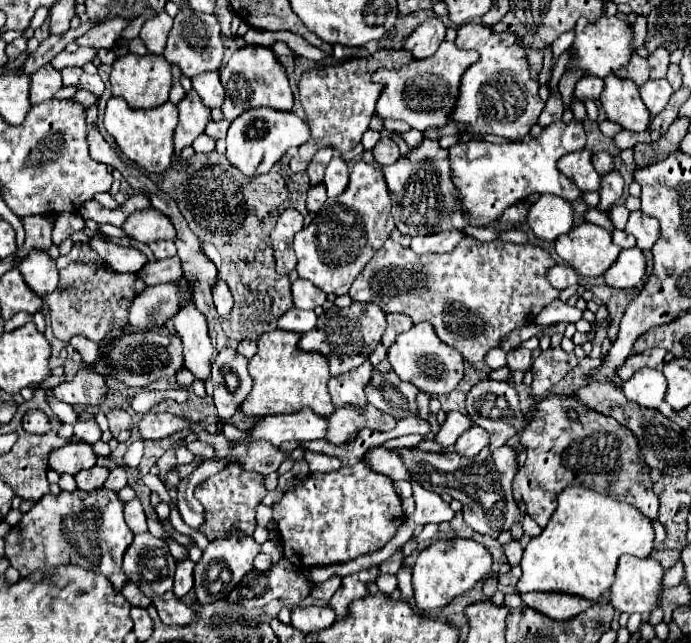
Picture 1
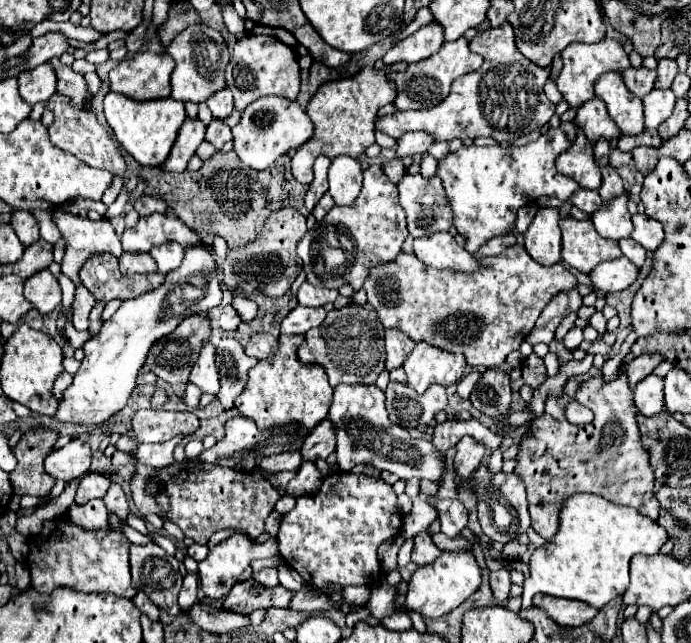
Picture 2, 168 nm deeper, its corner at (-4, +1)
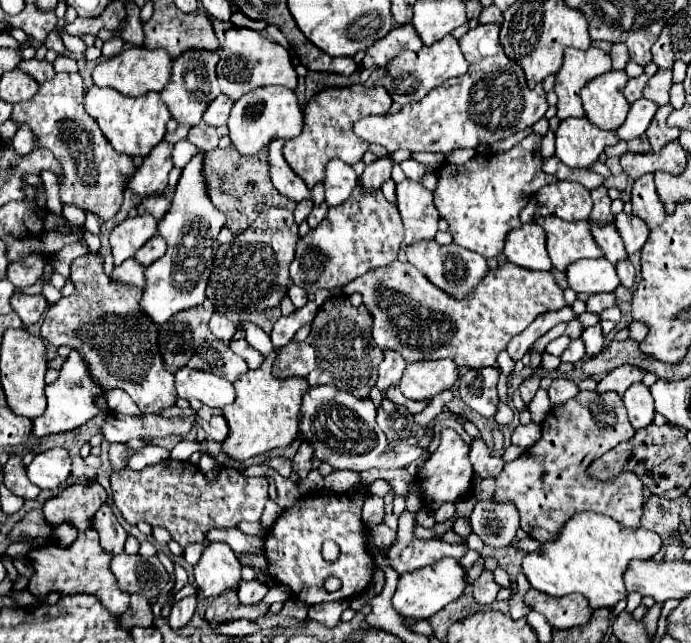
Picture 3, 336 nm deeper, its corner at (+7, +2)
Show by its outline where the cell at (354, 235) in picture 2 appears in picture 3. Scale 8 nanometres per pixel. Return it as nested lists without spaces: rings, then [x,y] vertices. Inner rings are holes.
[[[357,184],[351,200],[329,208],[327,218],[299,240],[297,256],[289,268],[291,280],[293,284],[305,288],[309,294],[317,292],[319,288],[343,288],[347,282],[369,270],[389,266],[397,258],[401,242],[403,224],[397,206],[389,204],[381,190],[365,192],[361,184]]]

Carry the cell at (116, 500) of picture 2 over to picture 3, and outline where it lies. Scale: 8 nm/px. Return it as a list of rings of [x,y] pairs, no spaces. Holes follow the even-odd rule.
[[[103,504],[97,514],[93,516],[93,528],[99,534],[99,542],[101,546],[117,556],[123,552],[125,540],[127,540],[127,532],[123,530],[123,526],[117,522],[117,516],[113,514],[113,510],[109,508],[109,504]]]

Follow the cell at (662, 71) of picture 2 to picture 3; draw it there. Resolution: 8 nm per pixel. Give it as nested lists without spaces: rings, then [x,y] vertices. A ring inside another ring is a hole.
[[[659,70],[645,86],[643,96],[653,100],[657,106],[669,104],[669,90],[671,90],[671,70]]]

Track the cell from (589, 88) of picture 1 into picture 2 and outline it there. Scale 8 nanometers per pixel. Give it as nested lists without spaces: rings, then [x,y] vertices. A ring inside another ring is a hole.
[[[594,97],[592,101],[586,101],[576,115],[576,125],[584,129],[586,137],[596,143],[600,137],[612,139],[620,135],[620,129],[614,125],[614,121],[610,119],[606,105],[598,101],[598,97]]]

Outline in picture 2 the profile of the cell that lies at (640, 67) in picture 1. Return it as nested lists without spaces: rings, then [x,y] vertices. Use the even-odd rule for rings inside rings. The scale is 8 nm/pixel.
[[[630,67],[622,73],[624,77],[624,85],[638,97],[644,97],[646,93],[650,93],[654,89],[654,79],[656,79],[656,71],[654,69],[646,69],[646,67]]]

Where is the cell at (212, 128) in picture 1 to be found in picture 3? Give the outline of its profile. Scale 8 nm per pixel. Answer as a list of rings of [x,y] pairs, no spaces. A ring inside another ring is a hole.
[[[199,122],[197,126],[191,126],[191,130],[187,134],[187,140],[191,144],[195,144],[199,150],[209,152],[209,150],[215,150],[217,148],[219,136],[217,136],[217,132],[215,132],[213,126],[209,126],[205,122]]]

